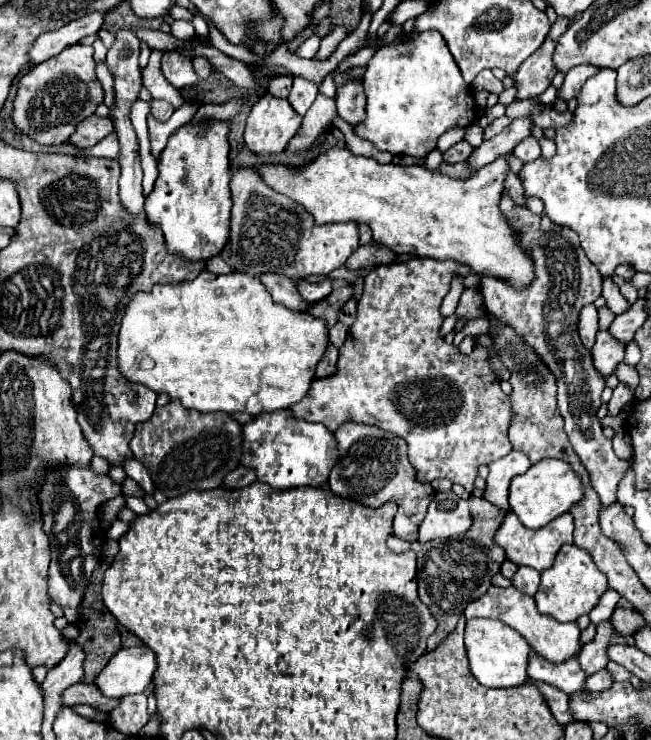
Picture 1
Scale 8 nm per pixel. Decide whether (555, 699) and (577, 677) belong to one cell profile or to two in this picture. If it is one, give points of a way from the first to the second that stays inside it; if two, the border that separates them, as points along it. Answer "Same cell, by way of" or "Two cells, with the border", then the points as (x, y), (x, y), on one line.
Two cells, with the border (529, 678), (549, 683), (550, 685), (553, 685), (554, 687), (557, 687), (558, 689), (561, 689), (562, 691), (565, 691), (568, 694)

